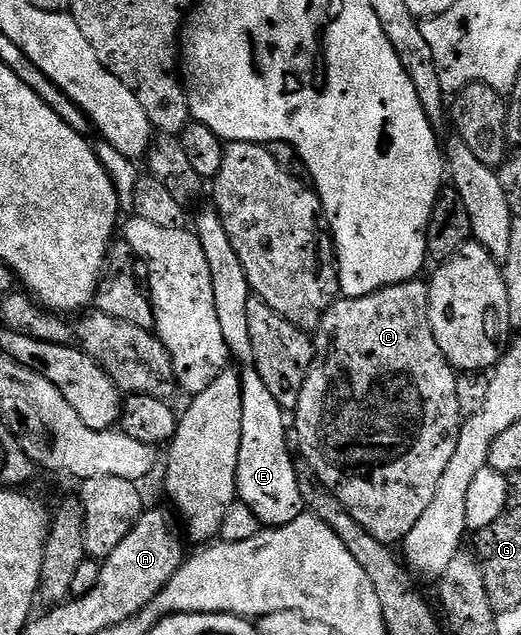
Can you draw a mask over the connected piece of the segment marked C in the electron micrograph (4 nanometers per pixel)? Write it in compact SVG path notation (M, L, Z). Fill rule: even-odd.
M423 279L407 280L394 286L386 286L374 294L366 294L362 298L340 298L332 309L324 315L319 331L332 332L332 341L328 349L313 363L308 371L308 378L302 386L302 394L298 406L294 410L296 424L300 427L300 448L313 468L315 479L319 480L329 492L333 492L342 502L342 506L351 514L367 532L374 534L378 542L389 546L399 545L414 530L418 518L434 502L434 494L438 494L438 482L442 482L442 474L446 474L446 466L450 458L454 458L454 450L458 446L458 434L462 423L462 413L458 406L457 371L442 354L438 342L434 338L434 330L428 317L428 285Z

